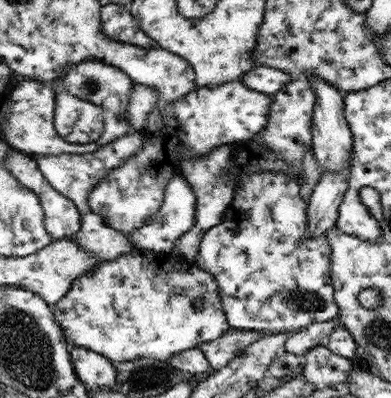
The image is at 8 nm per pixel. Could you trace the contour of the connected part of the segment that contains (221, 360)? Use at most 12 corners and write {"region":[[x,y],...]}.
{"region":[[231,329],[221,338],[201,343],[211,370],[225,367],[249,345],[260,330]]}

